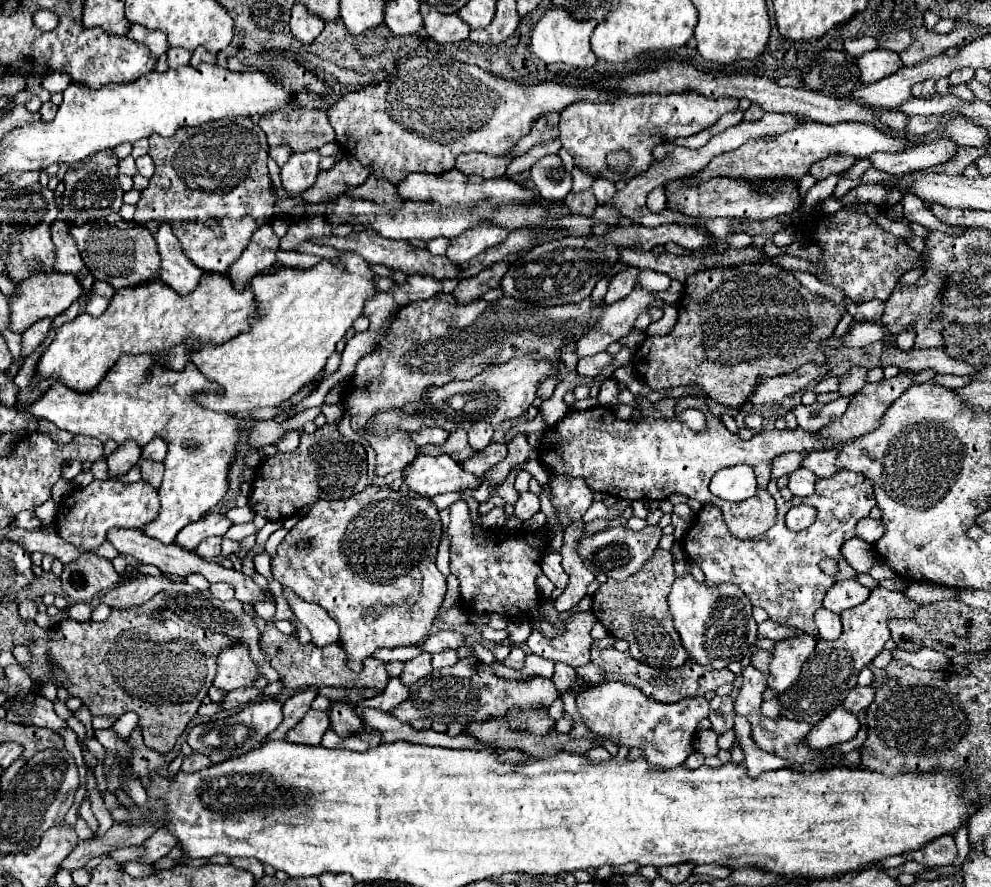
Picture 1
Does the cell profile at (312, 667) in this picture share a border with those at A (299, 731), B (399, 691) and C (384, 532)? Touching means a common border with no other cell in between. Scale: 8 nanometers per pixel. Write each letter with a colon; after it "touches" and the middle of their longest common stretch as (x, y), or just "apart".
A: apart
B: touches (386, 685)
C: touches (346, 663)

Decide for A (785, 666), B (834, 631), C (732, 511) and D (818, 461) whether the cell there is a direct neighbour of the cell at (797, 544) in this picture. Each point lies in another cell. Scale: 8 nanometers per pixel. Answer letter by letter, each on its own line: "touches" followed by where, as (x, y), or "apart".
A: touches (809, 634)
B: touches (814, 622)
C: touches (736, 535)
D: touches (831, 476)

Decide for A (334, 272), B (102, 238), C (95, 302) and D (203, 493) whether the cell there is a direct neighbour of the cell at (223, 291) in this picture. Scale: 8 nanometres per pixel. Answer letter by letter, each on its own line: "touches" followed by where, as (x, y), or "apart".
A: touches (237, 334)
B: touches (136, 286)
C: touches (103, 310)
D: touches (105, 374)

